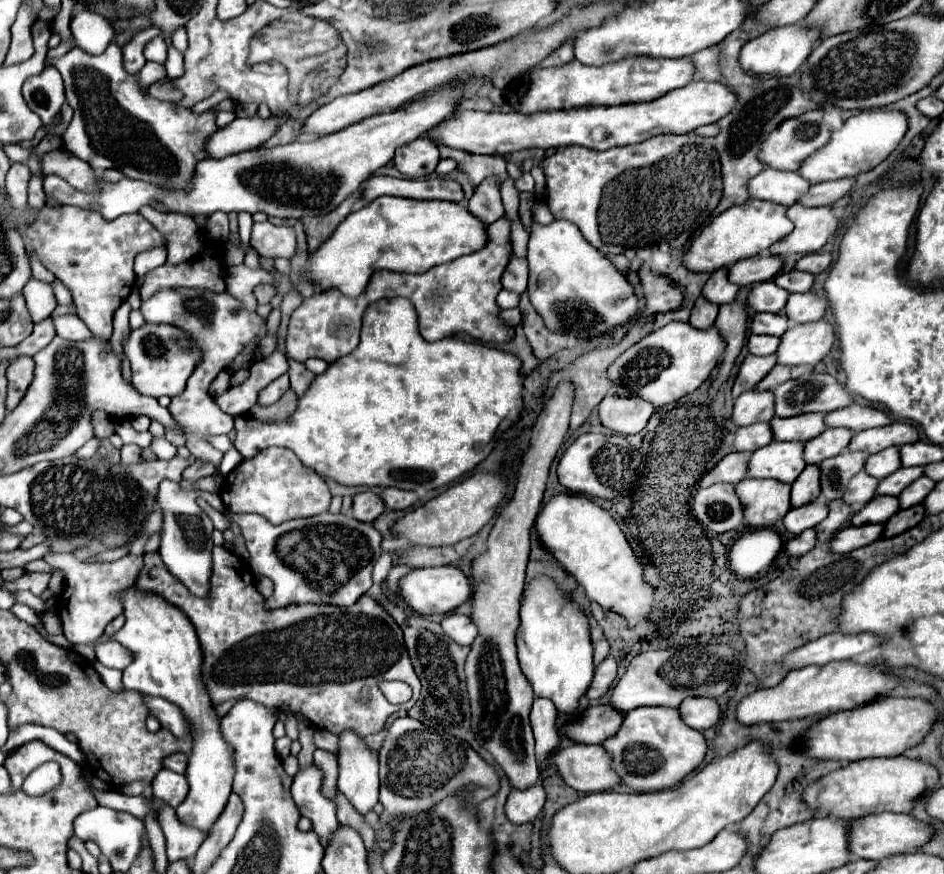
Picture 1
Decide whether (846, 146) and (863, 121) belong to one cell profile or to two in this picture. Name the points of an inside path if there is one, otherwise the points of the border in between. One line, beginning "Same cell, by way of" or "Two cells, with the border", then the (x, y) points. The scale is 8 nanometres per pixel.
Same cell, by way of (857, 134)

